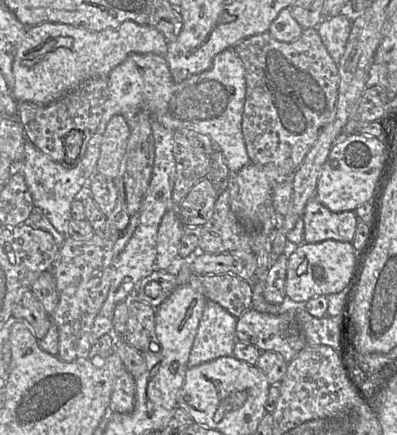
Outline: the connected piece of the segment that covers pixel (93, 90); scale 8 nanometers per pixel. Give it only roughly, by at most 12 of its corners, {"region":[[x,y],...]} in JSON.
{"region":[[108,77],[48,104],[18,102],[28,141],[65,162],[67,135],[100,125]]}

